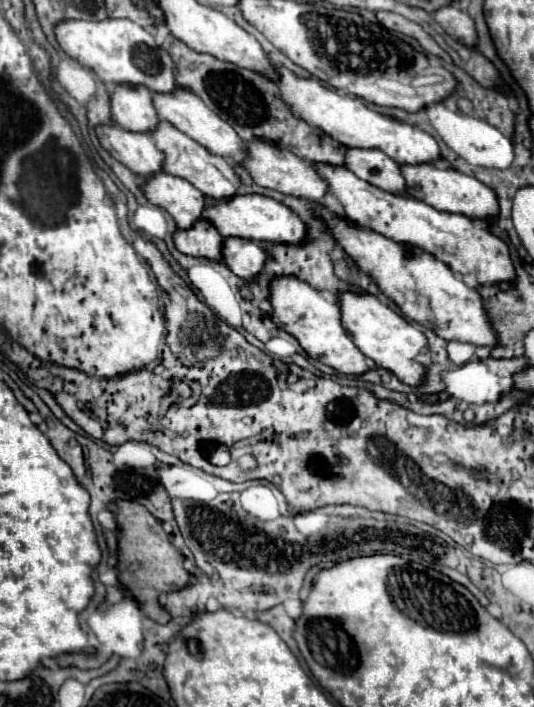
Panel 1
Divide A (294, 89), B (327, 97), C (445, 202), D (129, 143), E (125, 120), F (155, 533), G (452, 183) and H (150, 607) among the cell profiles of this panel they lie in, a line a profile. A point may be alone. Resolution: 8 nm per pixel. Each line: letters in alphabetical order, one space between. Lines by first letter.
A B
C G
D
E
F H

